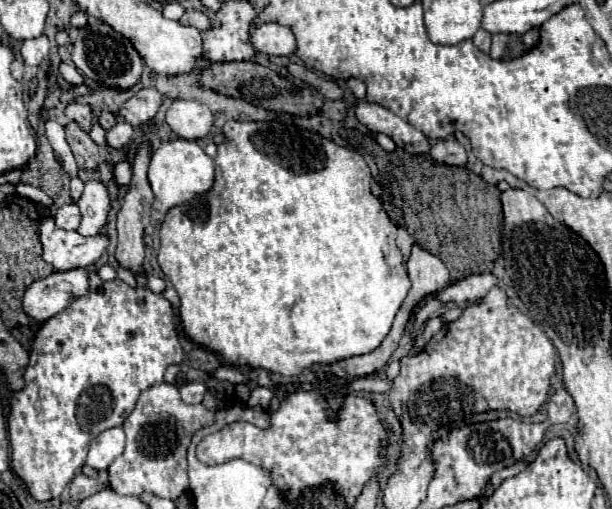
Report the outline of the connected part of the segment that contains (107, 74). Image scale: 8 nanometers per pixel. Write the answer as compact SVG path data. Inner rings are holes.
M90 22L88 26L78 30L78 38L72 44L72 62L80 70L80 74L88 80L106 84L106 86L118 86L122 90L132 88L142 74L142 58L134 50L134 46L114 34L114 30L104 22Z

